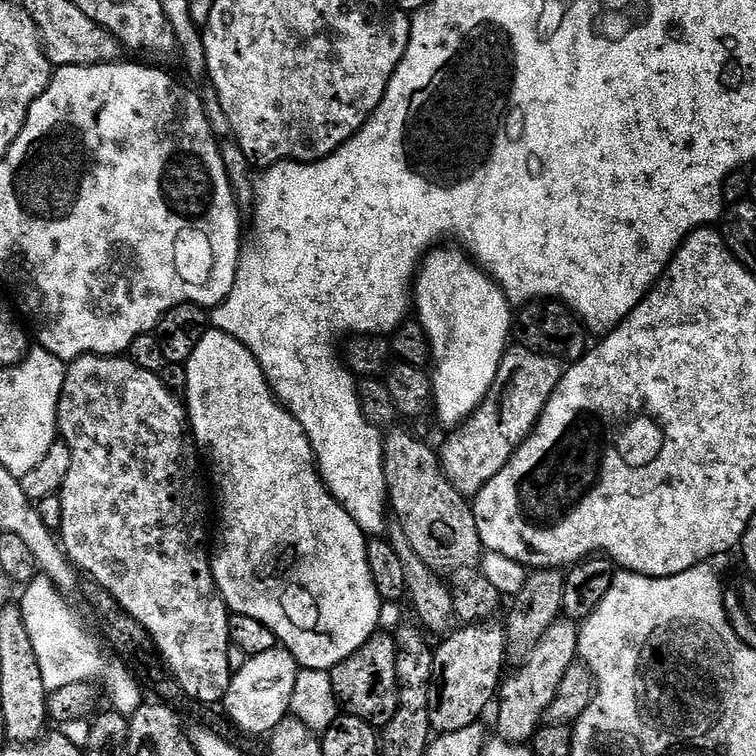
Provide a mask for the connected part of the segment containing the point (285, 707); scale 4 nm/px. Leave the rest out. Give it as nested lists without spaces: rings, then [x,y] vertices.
[[[277,646],[266,650],[266,654],[247,657],[245,664],[235,669],[232,681],[228,687],[228,693],[224,695],[222,708],[225,708],[227,719],[231,720],[237,729],[249,732],[252,736],[264,736],[276,731],[276,727],[289,715],[292,706],[292,695],[294,694],[294,682],[298,665],[296,659],[289,654],[288,649]]]

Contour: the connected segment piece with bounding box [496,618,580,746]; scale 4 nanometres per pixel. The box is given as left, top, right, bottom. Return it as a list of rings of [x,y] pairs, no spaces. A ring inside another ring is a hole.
[[[567,618],[557,620],[550,626],[550,630],[546,630],[546,634],[542,634],[538,646],[523,663],[521,668],[524,669],[509,681],[507,679],[499,689],[498,705],[500,704],[500,709],[496,712],[496,728],[500,731],[497,732],[499,739],[508,744],[524,746],[535,737],[545,723],[548,708],[554,702],[554,694],[558,694],[558,686],[562,686],[562,678],[566,678],[566,670],[570,670],[570,666],[577,663],[579,650],[580,633],[577,625]]]

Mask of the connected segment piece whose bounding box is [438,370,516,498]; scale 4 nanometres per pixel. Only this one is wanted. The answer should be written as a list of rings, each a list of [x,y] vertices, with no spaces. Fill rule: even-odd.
[[[502,370],[496,375],[496,381],[492,384],[492,390],[485,397],[484,403],[453,431],[456,433],[445,442],[444,449],[442,447],[439,449],[438,455],[444,466],[446,478],[465,498],[475,497],[477,492],[481,492],[486,482],[490,482],[494,474],[502,471],[515,454],[510,446],[516,434],[502,432],[502,414],[510,386],[512,386],[512,370]]]

